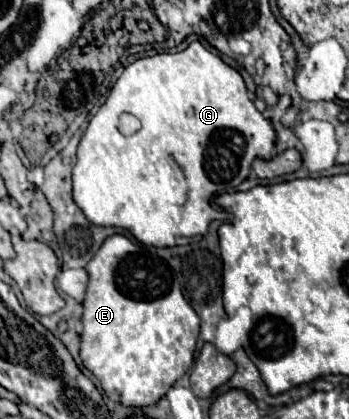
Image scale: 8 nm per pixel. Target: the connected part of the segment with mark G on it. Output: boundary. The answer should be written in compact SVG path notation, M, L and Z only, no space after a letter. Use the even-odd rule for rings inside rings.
M191 42L187 50L183 52L173 52L173 54L155 54L155 56L147 56L141 58L133 64L129 64L125 68L125 72L119 76L119 80L115 82L115 86L111 88L107 102L99 108L99 112L91 118L79 148L77 148L77 164L73 168L73 200L75 204L83 210L83 214L89 218L89 222L93 222L95 226L117 226L117 228L125 228L129 230L141 244L145 246L155 246L155 248L173 247L182 244L184 241L193 242L201 239L209 224L213 220L225 220L227 212L219 212L217 208L213 208L213 198L227 192L227 188L241 184L249 172L251 172L251 162L255 158L265 158L269 160L273 156L275 150L275 130L271 126L271 122L255 108L255 104L249 100L247 96L247 88L243 82L243 76L231 68L229 64L225 64L217 54L213 54L211 50L207 50L201 42ZM123 112L131 112L133 116L137 116L141 120L141 130L135 132L133 136L123 136L119 132L119 116Z

